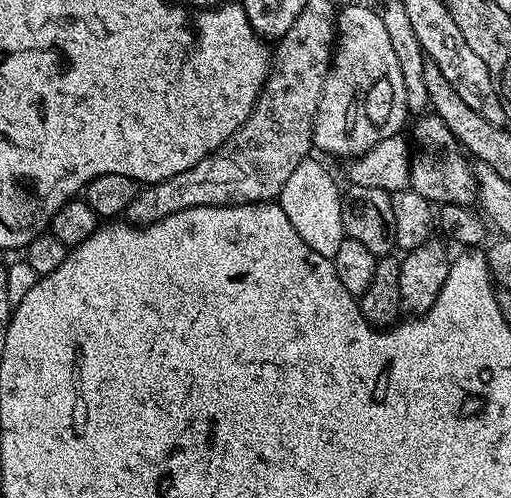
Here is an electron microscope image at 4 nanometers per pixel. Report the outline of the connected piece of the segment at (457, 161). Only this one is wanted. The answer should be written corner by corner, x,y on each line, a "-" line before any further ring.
425,112
413,122
416,123
412,126
410,138
414,143
415,157
410,168
410,189
420,193
431,204
449,202
459,206
472,206
478,198
476,175
460,141
450,132
450,128
446,128
446,124
442,124
437,114

